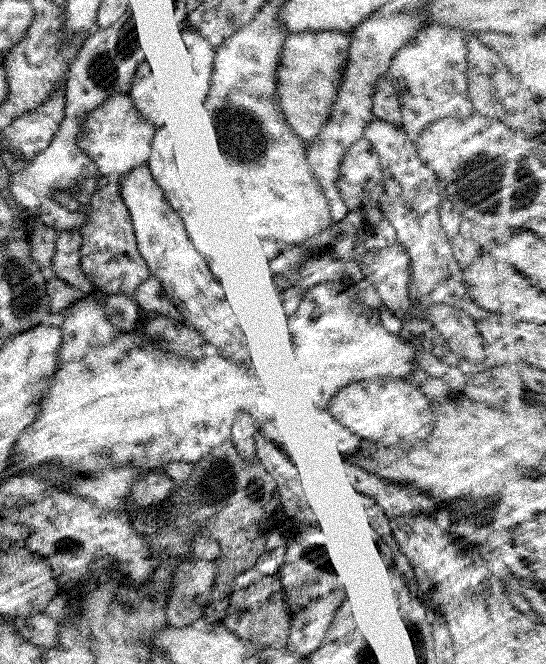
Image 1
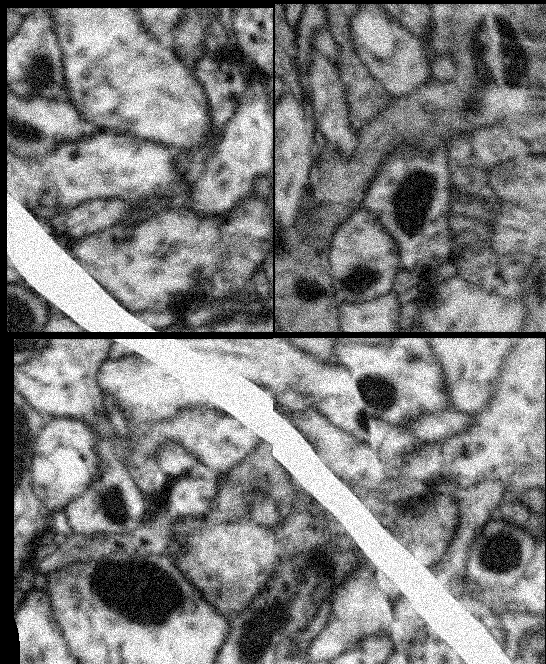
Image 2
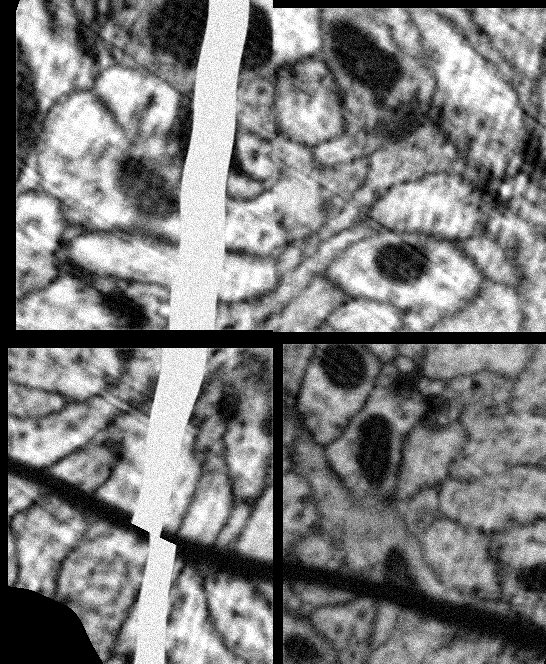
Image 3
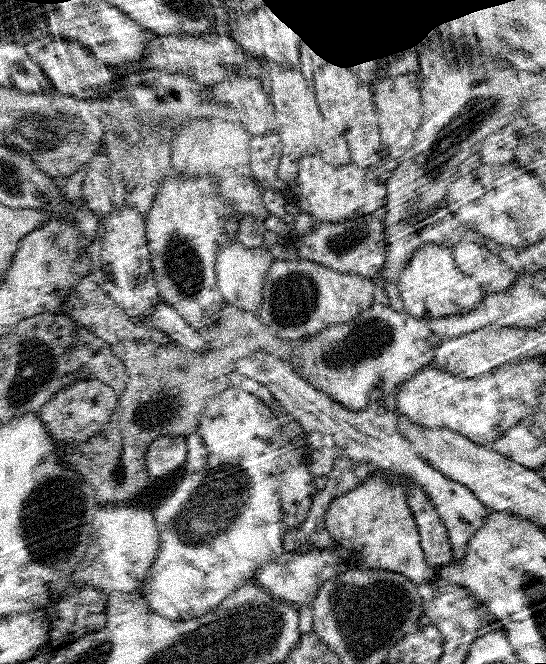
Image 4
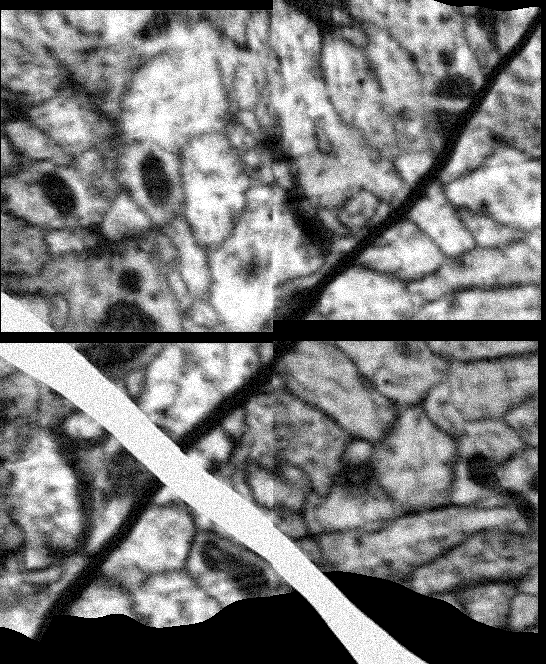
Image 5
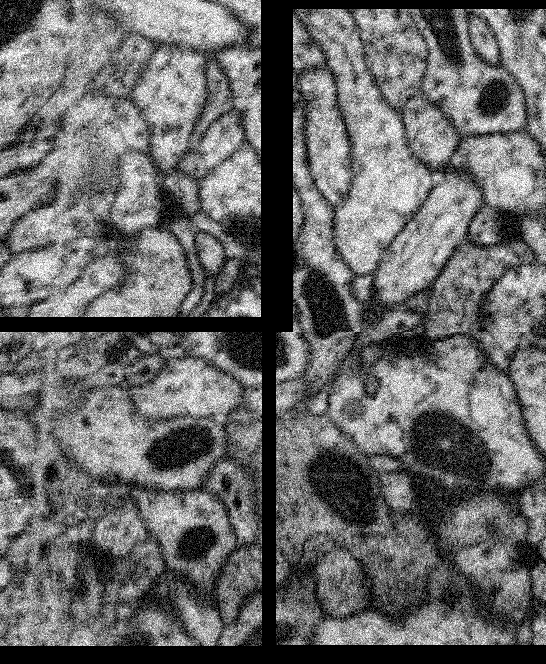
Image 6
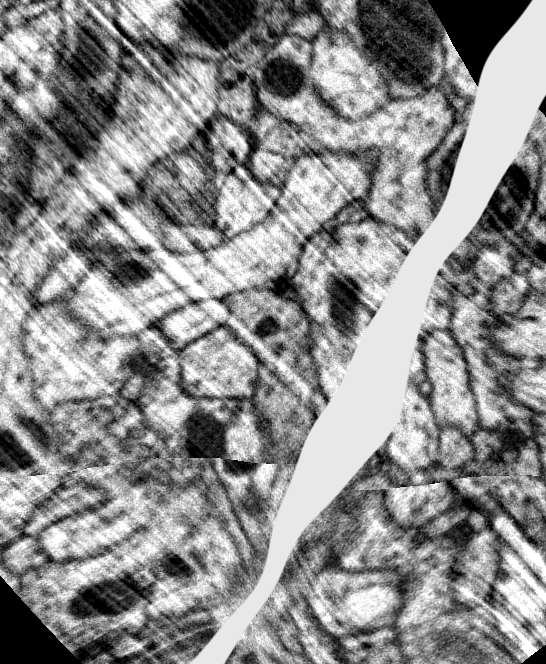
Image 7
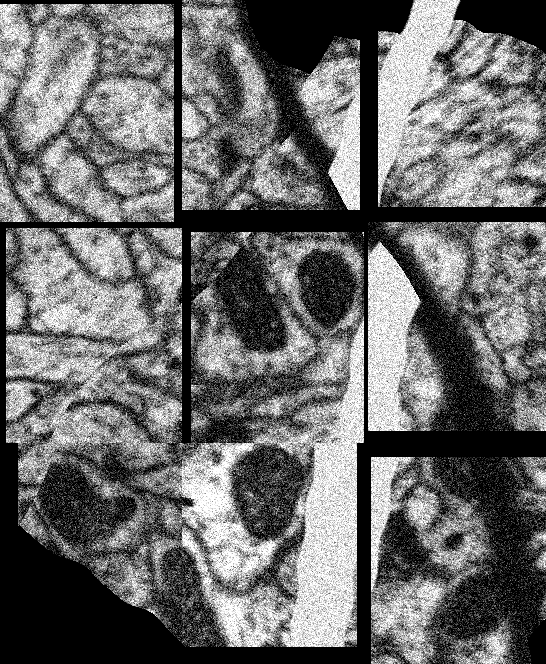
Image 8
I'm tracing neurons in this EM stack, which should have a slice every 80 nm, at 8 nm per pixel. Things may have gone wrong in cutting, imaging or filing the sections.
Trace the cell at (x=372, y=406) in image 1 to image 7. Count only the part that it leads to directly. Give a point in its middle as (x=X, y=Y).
(x=189, y=322)

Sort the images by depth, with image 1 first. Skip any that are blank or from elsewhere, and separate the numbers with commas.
1, 5, 6, 8, 4, 3, 2, 7

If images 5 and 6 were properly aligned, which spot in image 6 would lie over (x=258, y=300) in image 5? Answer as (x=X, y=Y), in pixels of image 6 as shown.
(x=295, y=342)

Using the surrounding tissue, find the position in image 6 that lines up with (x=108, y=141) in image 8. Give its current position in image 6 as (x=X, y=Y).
(x=212, y=95)

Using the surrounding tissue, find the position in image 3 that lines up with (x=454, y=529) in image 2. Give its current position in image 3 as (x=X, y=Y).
(x=523, y=149)

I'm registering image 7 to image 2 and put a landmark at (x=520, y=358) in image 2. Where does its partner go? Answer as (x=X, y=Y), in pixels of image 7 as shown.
(x=11, y=390)

